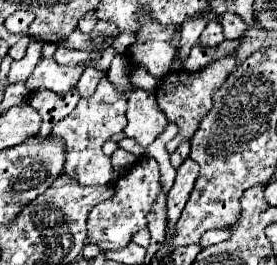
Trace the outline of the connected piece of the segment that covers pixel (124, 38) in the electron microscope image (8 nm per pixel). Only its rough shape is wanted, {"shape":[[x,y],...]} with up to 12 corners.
{"shape":[[131,31],[121,32],[113,42],[117,53],[126,52],[136,40]]}

